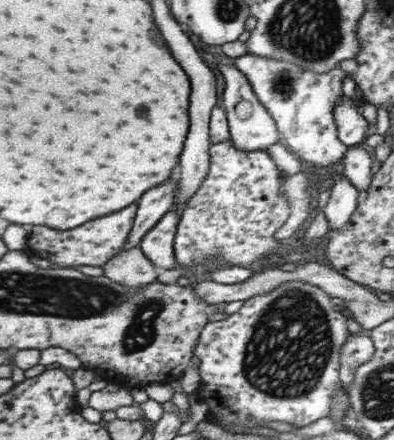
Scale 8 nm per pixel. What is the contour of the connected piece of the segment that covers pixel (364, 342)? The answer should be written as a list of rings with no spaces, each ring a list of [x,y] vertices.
[[[348,335],[346,343],[341,345],[339,353],[339,381],[344,395],[348,395],[349,385],[352,381],[354,370],[374,353],[374,346],[369,337],[364,335]]]

